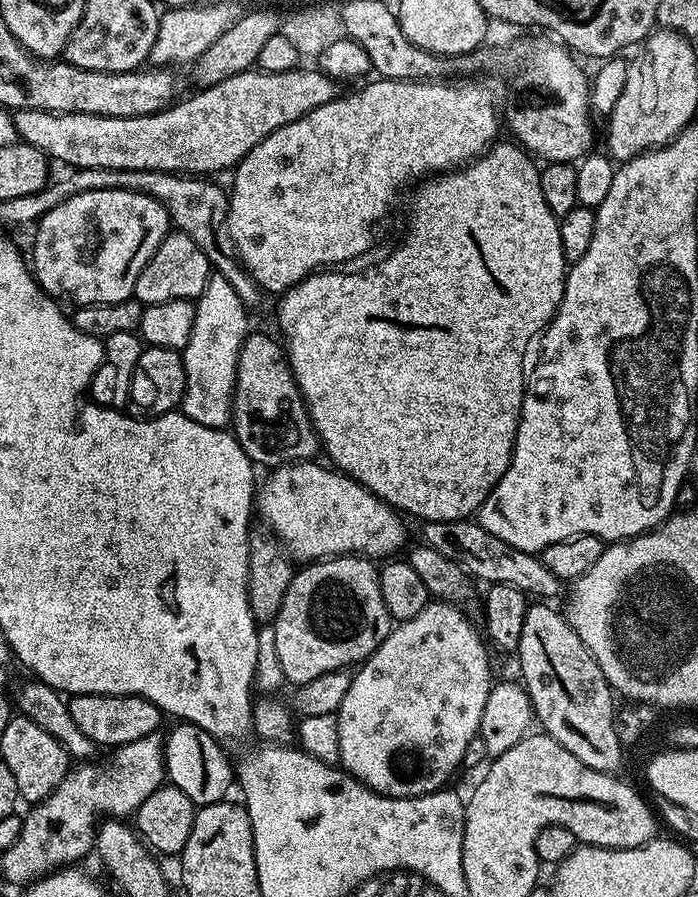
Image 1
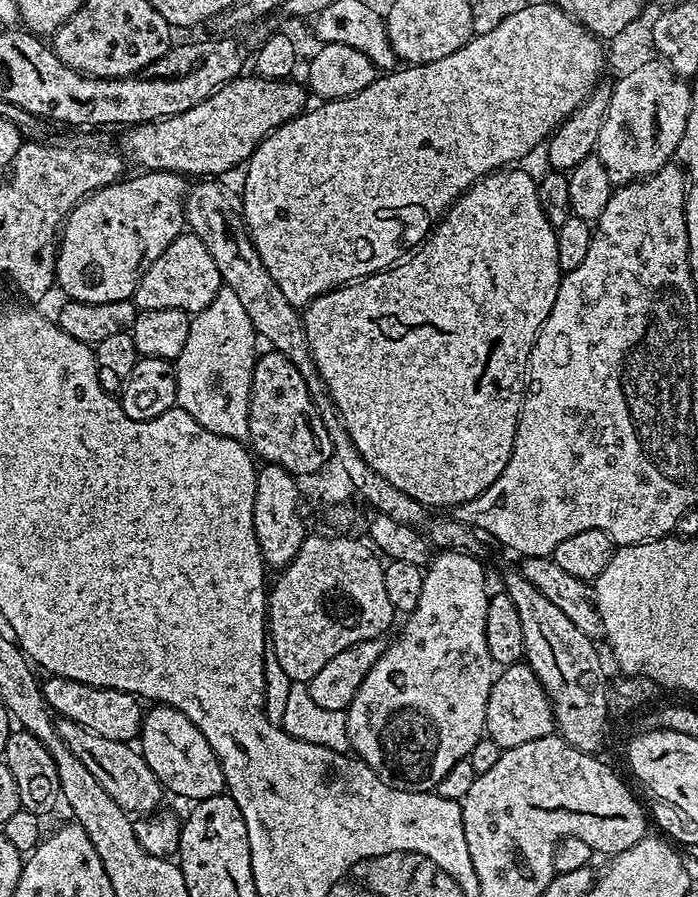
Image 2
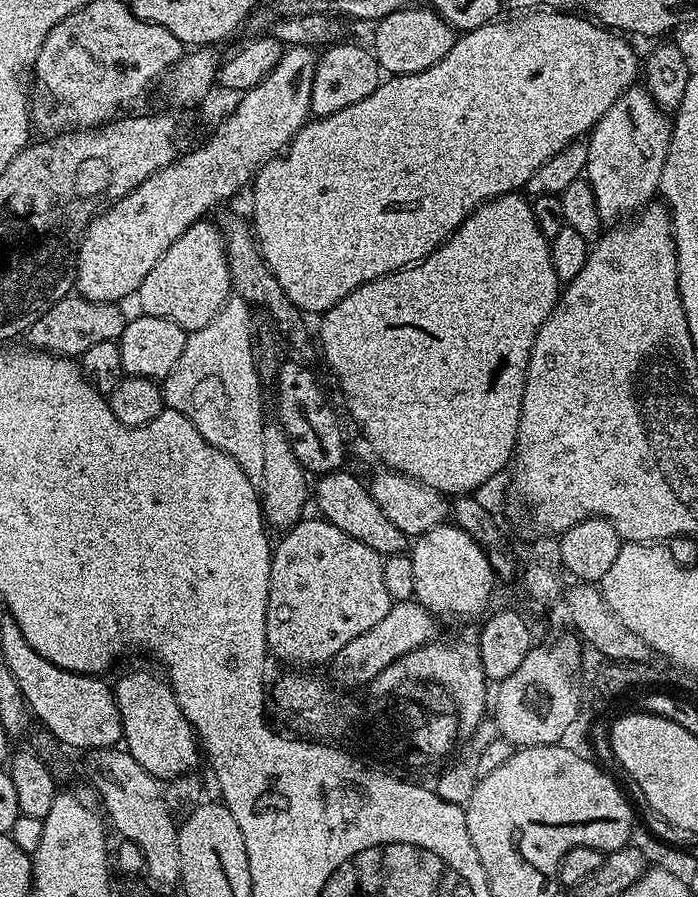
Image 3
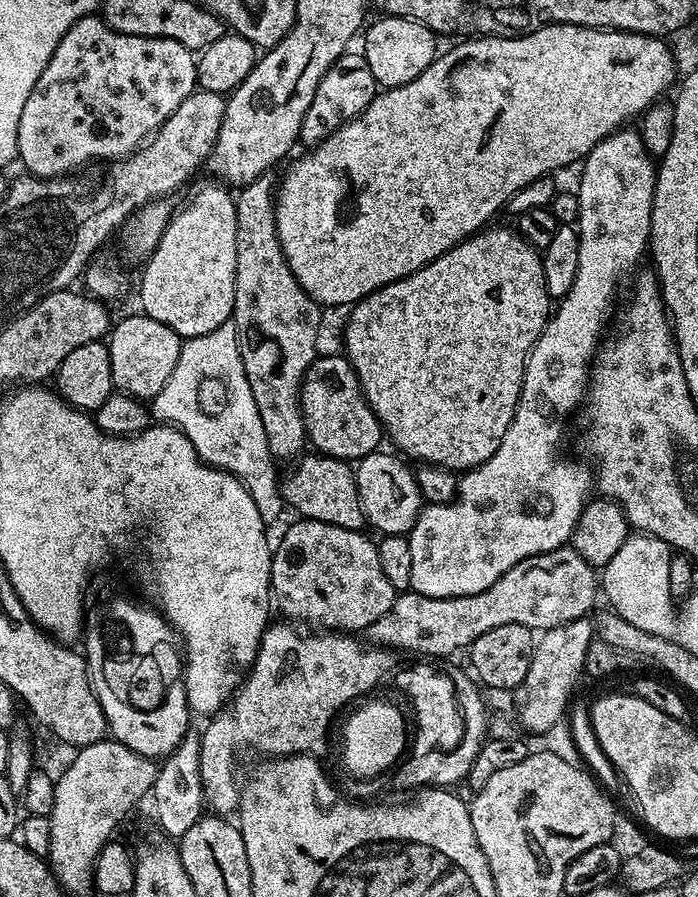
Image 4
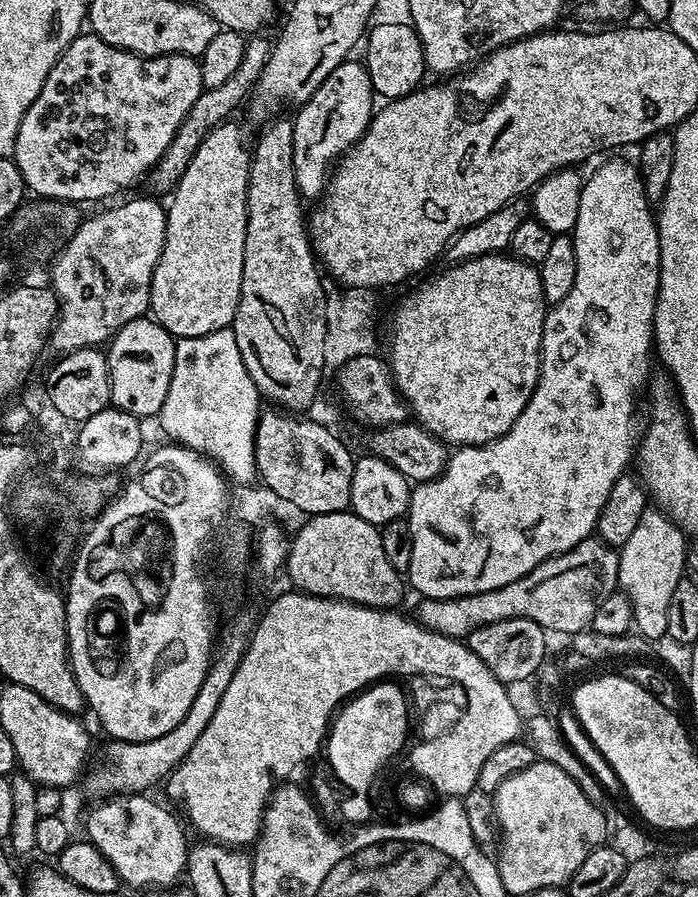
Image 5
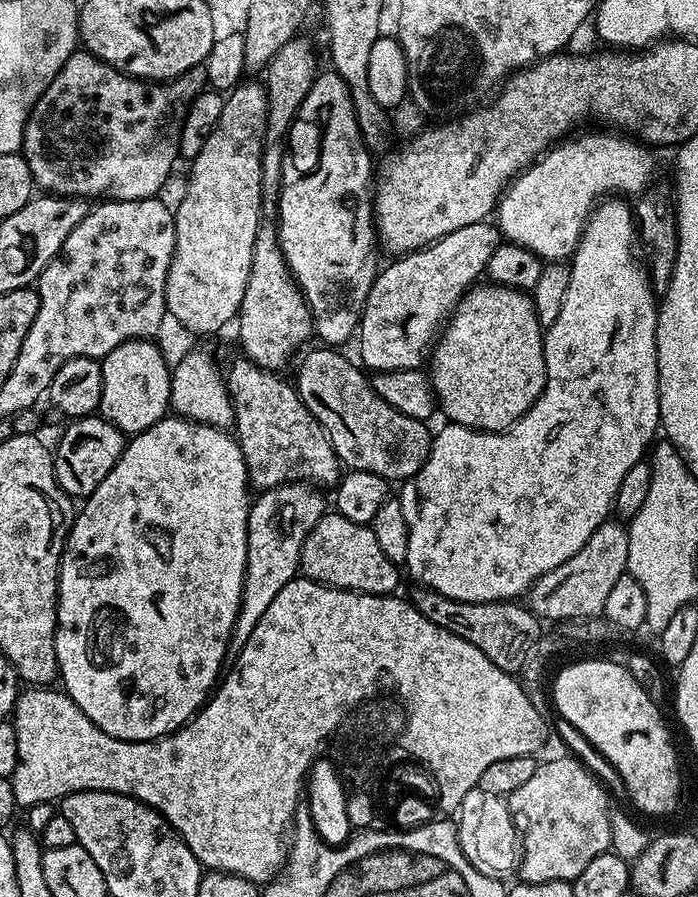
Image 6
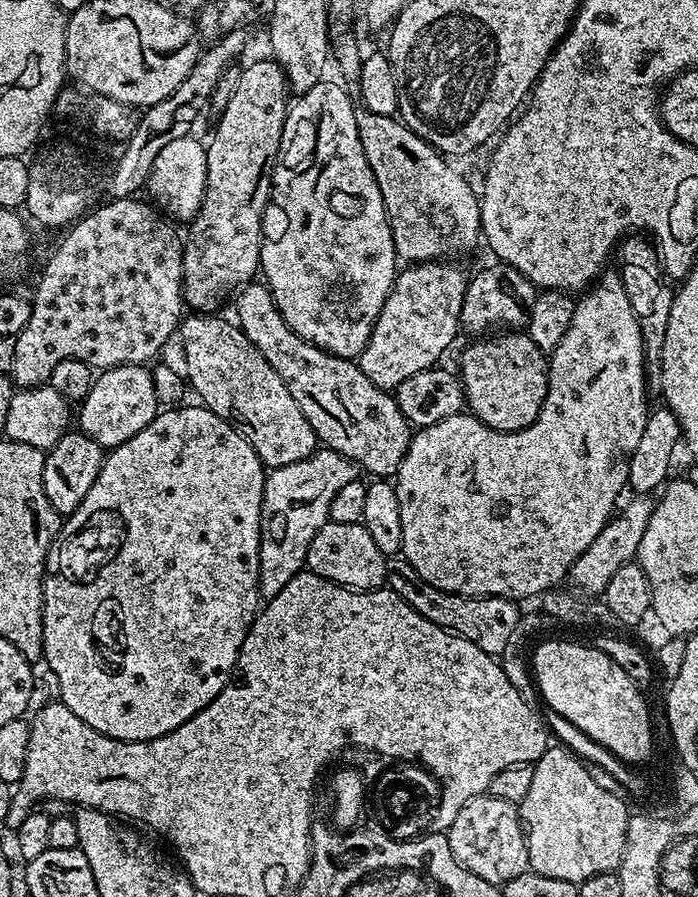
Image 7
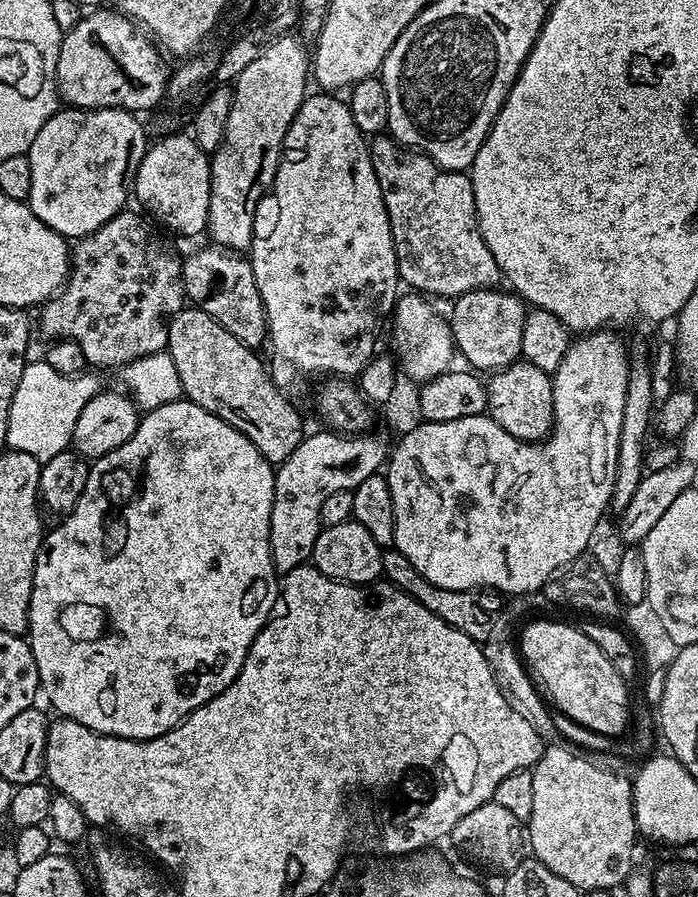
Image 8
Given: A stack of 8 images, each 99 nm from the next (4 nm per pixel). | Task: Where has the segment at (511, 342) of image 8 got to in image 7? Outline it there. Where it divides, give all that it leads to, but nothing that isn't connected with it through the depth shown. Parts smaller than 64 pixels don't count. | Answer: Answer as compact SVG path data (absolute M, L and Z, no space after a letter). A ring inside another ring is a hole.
M492 262L489 268L473 275L466 286L466 294L462 298L462 314L460 327L476 338L497 330L520 330L528 323L528 311L534 306L534 298L538 289L536 285L509 264Z

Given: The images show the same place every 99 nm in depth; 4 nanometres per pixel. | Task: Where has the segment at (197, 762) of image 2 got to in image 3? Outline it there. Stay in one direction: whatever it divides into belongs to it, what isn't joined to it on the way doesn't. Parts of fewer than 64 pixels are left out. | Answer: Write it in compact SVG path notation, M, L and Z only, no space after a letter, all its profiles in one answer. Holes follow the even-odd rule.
M128 672L117 684L114 684L116 705L122 718L124 731L123 747L136 759L138 766L142 766L149 774L168 782L173 777L191 773L198 756L198 737L192 730L192 724L182 714L176 696L172 693L172 685L163 675L155 676L152 672Z

